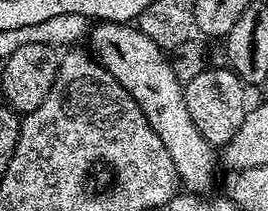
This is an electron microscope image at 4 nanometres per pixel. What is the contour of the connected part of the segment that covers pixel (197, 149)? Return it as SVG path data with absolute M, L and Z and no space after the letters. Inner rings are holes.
M96 23L89 33L90 40L94 59L131 95L151 129L161 138L165 150L169 150L169 158L173 158L180 185L191 194L210 193L210 188L215 184L217 152L209 142L205 142L205 138L201 138L193 126L193 120L189 118L183 101L183 84L175 77L167 61L168 53L151 38L145 38L141 29L130 23Z

